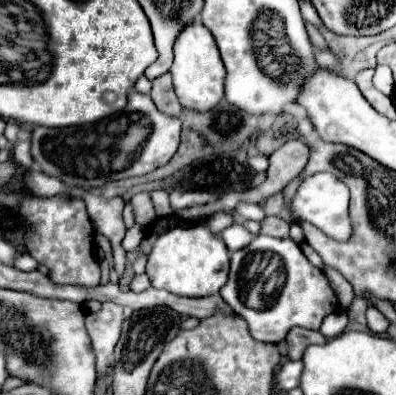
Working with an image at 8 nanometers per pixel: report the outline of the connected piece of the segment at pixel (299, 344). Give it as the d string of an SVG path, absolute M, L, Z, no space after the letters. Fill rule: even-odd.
M291 328L287 332L287 358L289 360L301 360L303 350L311 344L323 344L325 338L317 330L307 330L307 328Z

